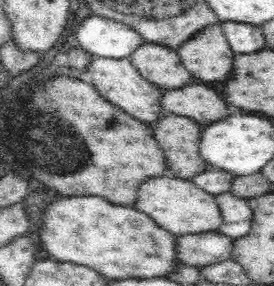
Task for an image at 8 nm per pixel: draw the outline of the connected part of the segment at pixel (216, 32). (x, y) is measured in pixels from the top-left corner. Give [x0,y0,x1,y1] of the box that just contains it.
[178,26,234,82]

